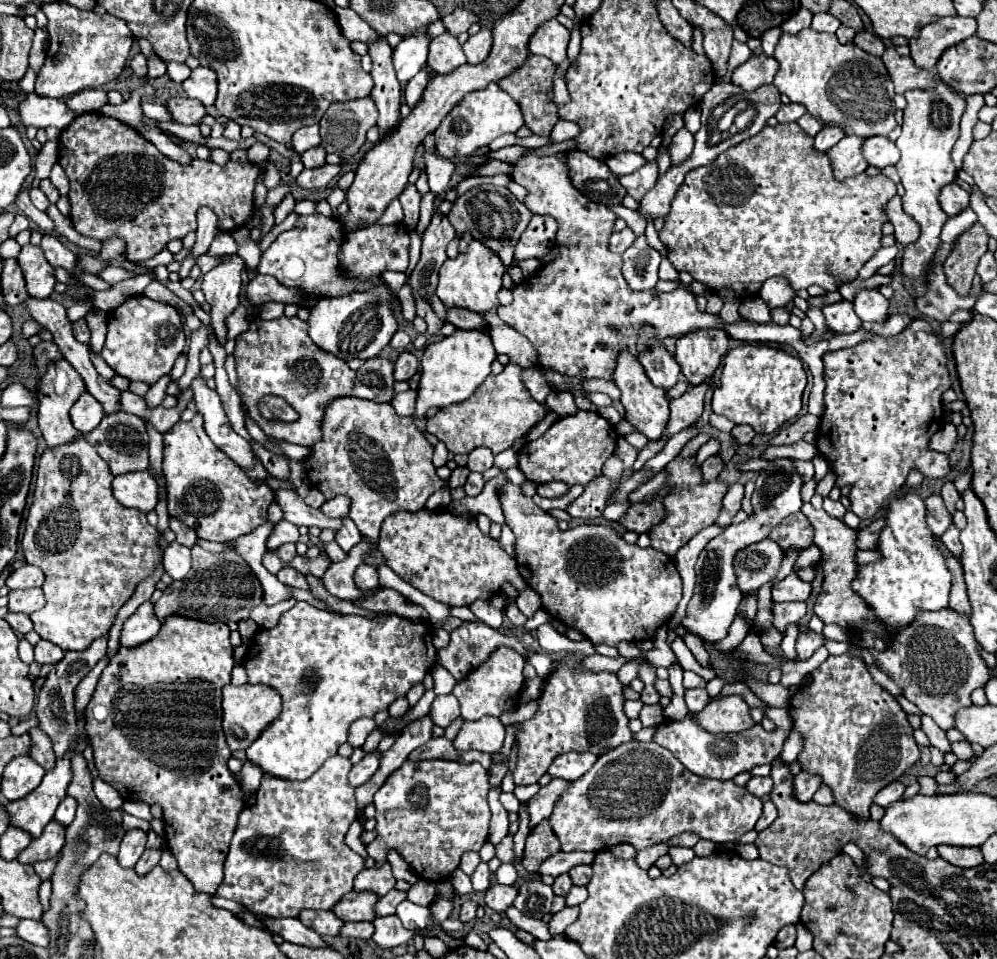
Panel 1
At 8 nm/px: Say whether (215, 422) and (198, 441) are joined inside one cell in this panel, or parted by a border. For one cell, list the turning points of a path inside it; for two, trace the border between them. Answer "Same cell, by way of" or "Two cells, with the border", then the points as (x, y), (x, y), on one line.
Two cells, with the border (197, 412), (203, 415), (204, 428), (211, 441), (227, 457), (230, 457), (237, 465), (243, 466), (243, 469), (246, 470)

